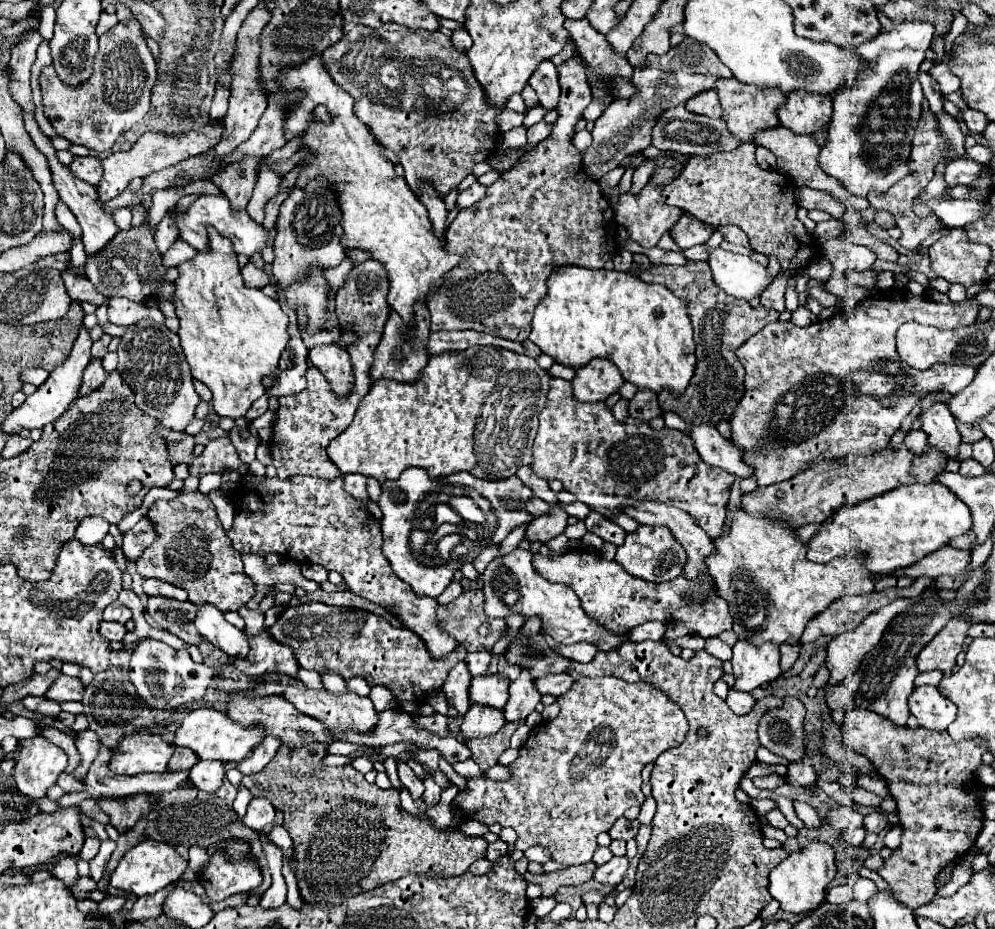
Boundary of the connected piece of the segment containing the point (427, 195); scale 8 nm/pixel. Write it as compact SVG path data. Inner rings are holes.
M424 182L420 188L422 188L420 202L422 202L422 204L428 208L428 212L430 212L430 220L432 220L434 232L438 234L438 238L444 238L444 226L446 226L446 218L448 218L444 200L434 194L434 190L432 190L430 184Z

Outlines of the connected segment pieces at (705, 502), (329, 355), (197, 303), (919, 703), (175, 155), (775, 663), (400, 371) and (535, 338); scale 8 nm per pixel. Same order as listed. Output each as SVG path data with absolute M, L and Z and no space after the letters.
M562 378L550 380L546 406L538 418L540 418L540 428L532 446L534 450L534 460L530 464L532 472L546 480L560 480L564 484L564 490L572 492L576 500L586 504L590 510L612 520L616 514L620 514L626 508L626 498L656 500L688 512L710 538L718 538L722 534L726 504L730 500L730 486L734 482L734 476L726 474L726 470L718 470L702 462L702 458L698 458L698 452L690 436L684 436L680 430L670 430L670 428L662 428L656 432L648 426L648 422L636 418L628 418L626 422L616 422L604 402L596 402L596 404L574 402L570 382Z
M324 344L324 346L312 348L308 352L308 358L312 366L316 366L324 374L336 398L346 398L352 392L354 372L346 350L338 350L338 346L334 344Z
M212 226L208 230L208 250L198 252L192 260L178 266L178 278L174 280L174 306L180 320L178 336L184 358L196 380L204 382L212 392L212 408L218 416L242 418L250 410L252 402L266 394L272 384L264 384L264 378L276 380L278 358L288 344L288 316L280 304L258 288L246 288L240 266L236 262L236 252L232 244L218 234Z
M934 686L916 688L908 704L918 724L928 730L946 730L948 724L956 718L954 702L946 700Z
M208 122L202 130L192 130L182 136L168 136L164 132L142 134L140 140L128 152L114 152L102 160L104 174L102 174L102 180L94 186L98 200L106 202L106 200L114 198L116 194L120 194L120 190L124 190L130 184L132 178L144 178L146 174L164 170L164 168L174 166L190 156L198 156L198 154L214 148L218 144L218 138L222 138L222 124L212 124L212 122Z
M736 642L732 656L732 674L736 678L732 690L752 692L762 684L776 680L780 670L778 644L766 642L762 646L750 646L750 642Z
M416 304L416 318L414 318L414 328L412 328L416 338L412 338L412 342L402 342L402 338L400 338L402 330L410 330L410 328L402 322L402 318L398 318L398 314L390 312L390 318L388 318L388 322L384 326L382 340L380 340L380 344L374 350L374 364L370 368L372 382L376 382L380 378L390 378L390 380L396 380L396 382L410 382L410 384L414 384L422 376L422 370L428 364L426 338L430 334L430 312L426 310L426 306Z
M562 266L558 270L554 270L554 274L548 278L548 294L546 298L536 306L536 314L532 320L532 332L530 332L530 340L548 356L554 358L554 362L562 364L562 366L570 366L570 368L582 368L586 366L592 358L608 358L610 362L614 362L620 372L622 378L630 384L634 384L638 390L648 388L656 394L660 394L662 390L670 390L674 396L680 396L692 374L694 374L694 366L696 366L696 356L694 356L694 340L692 340L692 322L686 314L686 302L682 302L680 298L676 298L670 290L666 290L666 286L658 286L658 284L646 284L640 278L632 276L632 274L622 274L616 270L586 270L586 268L578 268L578 266Z

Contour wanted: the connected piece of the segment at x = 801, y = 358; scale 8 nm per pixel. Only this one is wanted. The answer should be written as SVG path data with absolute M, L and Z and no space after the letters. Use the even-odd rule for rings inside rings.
M882 290L878 296L860 300L856 306L834 314L828 320L818 320L806 328L788 322L772 322L748 338L736 352L746 370L746 392L742 404L730 418L732 442L744 452L746 462L754 466L758 486L790 480L798 472L808 470L812 464L826 458L844 458L848 454L870 456L884 450L892 434L900 428L902 420L910 414L916 402L930 392L958 394L966 388L976 368L972 366L934 366L930 370L910 370L900 362L896 352L896 330L908 320L938 328L958 328L972 324L976 318L974 308L960 304L930 302L926 296L914 296L908 290Z

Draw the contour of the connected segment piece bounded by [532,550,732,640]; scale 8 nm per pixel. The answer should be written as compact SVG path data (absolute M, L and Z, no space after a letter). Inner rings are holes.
M570 550L556 558L534 554L532 566L546 580L570 586L580 598L584 612L590 614L590 618L602 622L602 626L606 626L614 634L628 634L632 628L650 620L684 622L692 634L698 634L704 640L714 638L720 632L732 628L728 606L718 594L712 594L706 606L686 606L686 602L682 602L682 590L688 590L688 586L696 586L698 582L686 582L680 576L674 578L672 582L662 584L642 582L640 578L626 576L626 572L618 566L618 562L602 560L598 552L590 550Z

